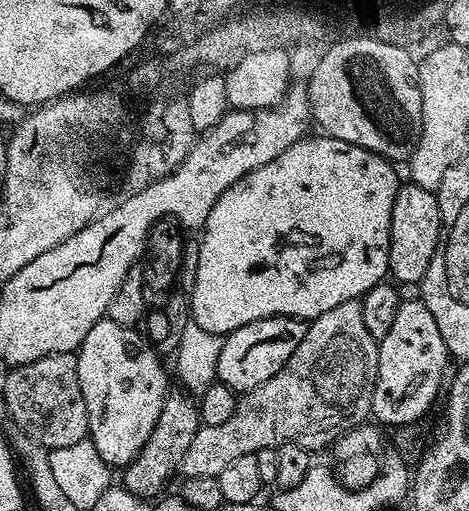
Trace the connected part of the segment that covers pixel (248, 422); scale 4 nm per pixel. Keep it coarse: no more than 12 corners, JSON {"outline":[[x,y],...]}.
{"outline":[[360,300],[316,316],[279,374],[197,429],[180,475],[370,419],[378,343]]}

